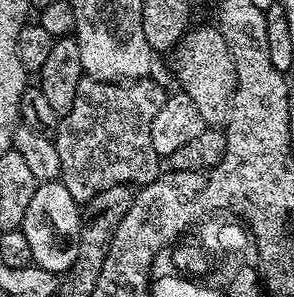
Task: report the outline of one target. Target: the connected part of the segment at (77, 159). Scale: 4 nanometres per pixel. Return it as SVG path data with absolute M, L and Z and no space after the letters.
M83 75L76 87L76 99L66 113L61 114L58 132L52 140L60 155L62 168L61 183L68 187L72 199L85 203L93 199L98 192L116 185L141 187L156 180L160 175L160 158L152 147L150 124L156 119L156 111L164 107L168 93L154 82L154 79L143 79L129 83L97 81L94 77Z

